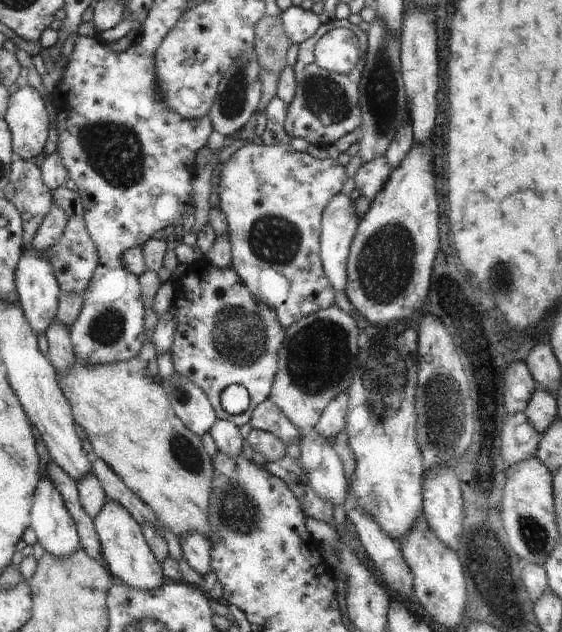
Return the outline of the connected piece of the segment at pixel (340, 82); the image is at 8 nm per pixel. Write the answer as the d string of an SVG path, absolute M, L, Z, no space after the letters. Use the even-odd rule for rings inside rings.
M331 19L327 23L321 23L317 32L311 38L304 40L299 45L298 59L293 66L296 78L296 89L293 100L286 103L286 117L284 131L291 138L305 138L309 144L327 147L339 140L342 136L351 132L357 132L362 123L361 109L359 108L359 81L364 67L364 54L368 47L368 34L361 30L359 25L349 22L349 19ZM343 27L351 30L358 38L360 50L359 61L349 74L340 75L322 69L315 60L314 48L317 41L334 28Z

